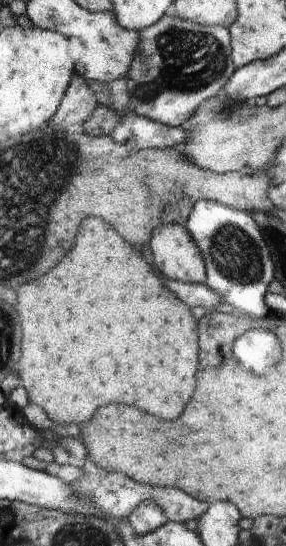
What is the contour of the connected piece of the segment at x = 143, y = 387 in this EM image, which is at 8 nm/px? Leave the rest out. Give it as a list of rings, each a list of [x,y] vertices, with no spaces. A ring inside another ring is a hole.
[[[87,217],[83,221],[83,229],[79,229],[79,245],[55,267],[51,273],[45,273],[43,277],[35,281],[27,281],[27,285],[17,287],[17,299],[19,299],[19,313],[23,313],[23,361],[19,361],[17,375],[21,377],[21,383],[28,393],[29,402],[40,405],[44,412],[49,415],[55,424],[74,423],[81,427],[81,423],[89,421],[93,413],[107,403],[123,403],[123,405],[135,405],[137,409],[143,409],[147,413],[155,413],[157,417],[163,419],[175,419],[183,413],[187,401],[191,399],[195,391],[195,373],[197,373],[197,319],[191,315],[189,307],[183,305],[179,297],[175,297],[163,283],[161,275],[143,259],[143,255],[123,241],[123,237],[107,225],[99,217]]]

